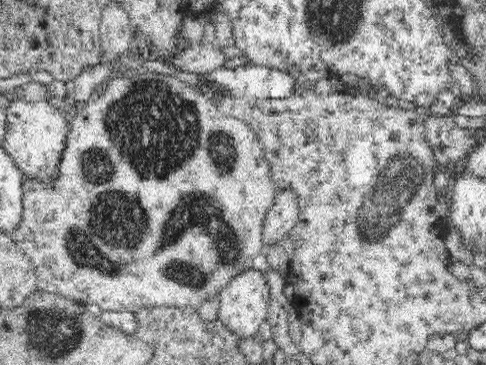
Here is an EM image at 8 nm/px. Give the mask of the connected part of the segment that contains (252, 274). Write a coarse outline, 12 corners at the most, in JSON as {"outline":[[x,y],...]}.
{"outline":[[260,272],[220,291],[217,320],[240,339],[266,322],[268,289]]}

